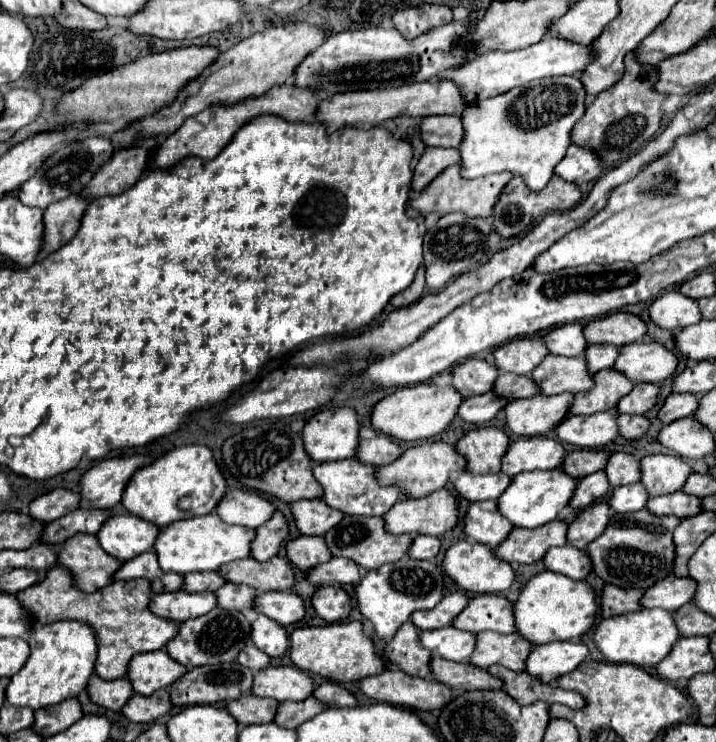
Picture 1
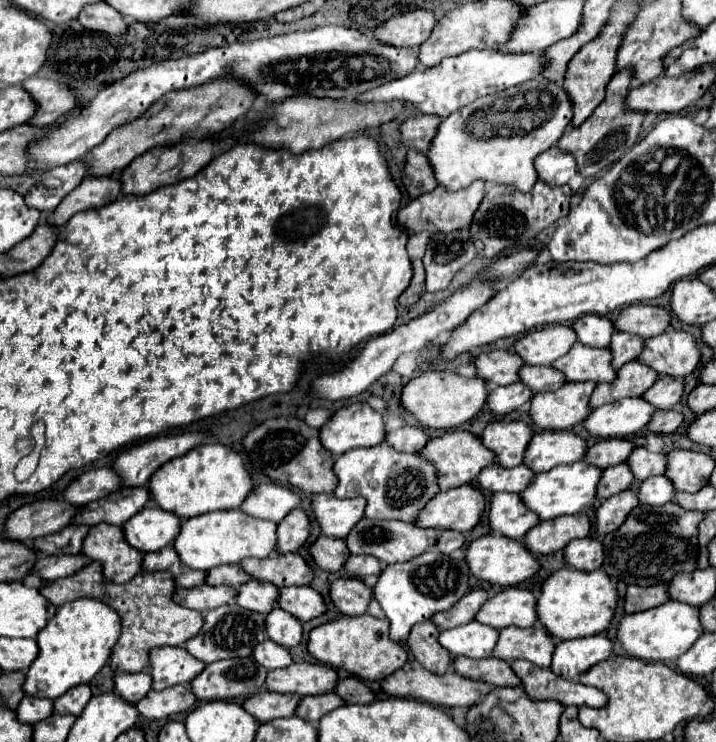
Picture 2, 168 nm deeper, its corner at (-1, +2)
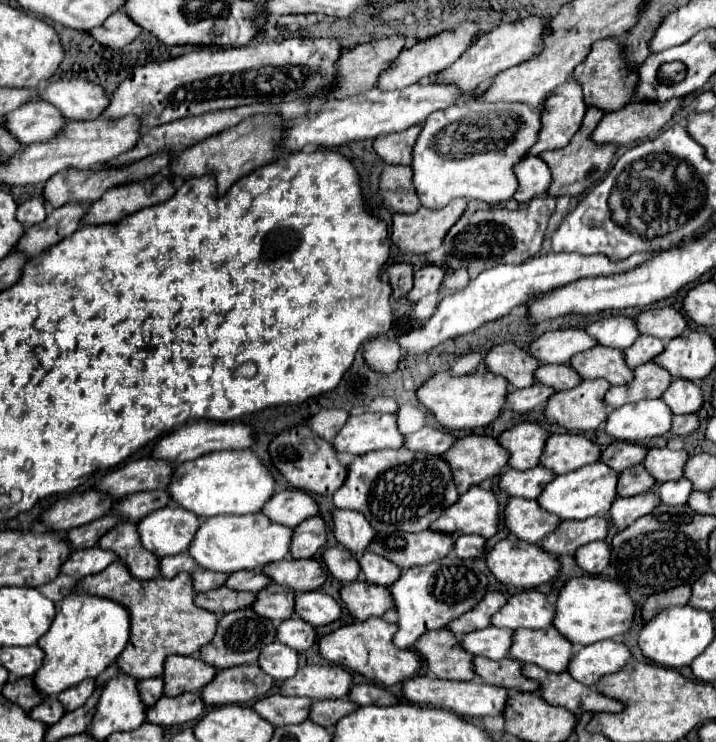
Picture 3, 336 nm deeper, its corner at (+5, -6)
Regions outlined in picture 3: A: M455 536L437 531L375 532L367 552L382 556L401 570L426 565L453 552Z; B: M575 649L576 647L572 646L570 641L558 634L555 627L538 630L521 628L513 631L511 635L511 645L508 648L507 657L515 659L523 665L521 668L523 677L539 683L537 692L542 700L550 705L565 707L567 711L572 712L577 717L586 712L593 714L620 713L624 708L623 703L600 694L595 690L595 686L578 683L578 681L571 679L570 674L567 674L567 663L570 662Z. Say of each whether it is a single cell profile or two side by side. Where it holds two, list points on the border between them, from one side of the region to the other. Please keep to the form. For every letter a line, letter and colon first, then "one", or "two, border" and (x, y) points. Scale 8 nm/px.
A: one
B: two, border (523, 665), (529, 662), (549, 672), (565, 672)

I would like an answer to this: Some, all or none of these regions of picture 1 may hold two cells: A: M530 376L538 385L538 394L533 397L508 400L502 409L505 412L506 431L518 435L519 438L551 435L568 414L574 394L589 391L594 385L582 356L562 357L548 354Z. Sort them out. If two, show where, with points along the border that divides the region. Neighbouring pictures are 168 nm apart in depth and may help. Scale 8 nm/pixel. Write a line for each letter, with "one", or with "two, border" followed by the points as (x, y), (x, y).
A: two, border (538, 394), (550, 395), (559, 392), (571, 392), (573, 394)

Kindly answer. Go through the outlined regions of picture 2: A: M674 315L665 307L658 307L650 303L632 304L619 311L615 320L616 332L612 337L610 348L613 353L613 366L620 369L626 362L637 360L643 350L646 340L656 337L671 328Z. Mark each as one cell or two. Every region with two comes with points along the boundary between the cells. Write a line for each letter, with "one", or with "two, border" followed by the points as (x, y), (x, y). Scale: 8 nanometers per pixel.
A: two, border (616, 332), (622, 331), (636, 334), (645, 340)

